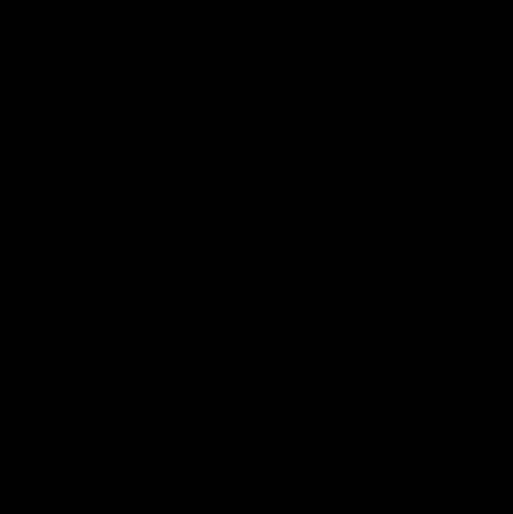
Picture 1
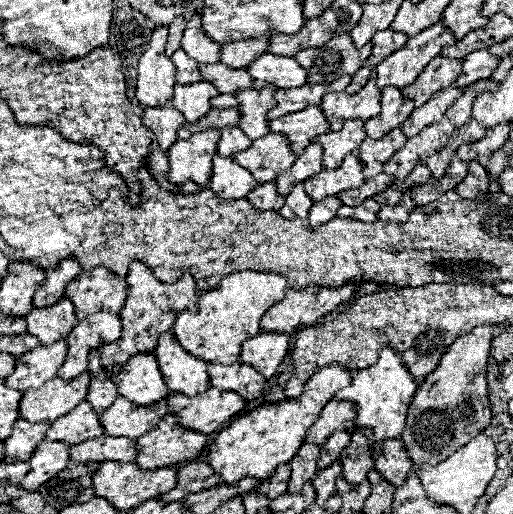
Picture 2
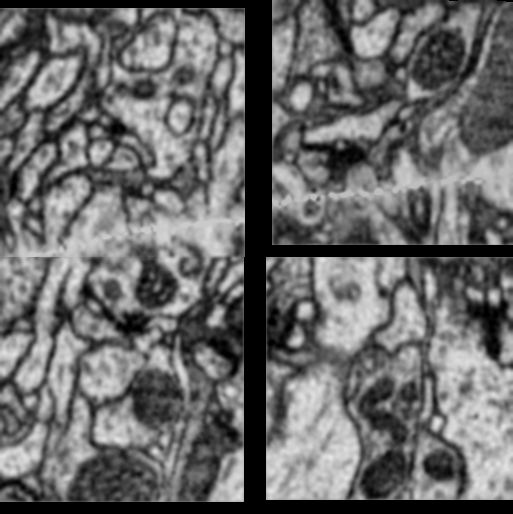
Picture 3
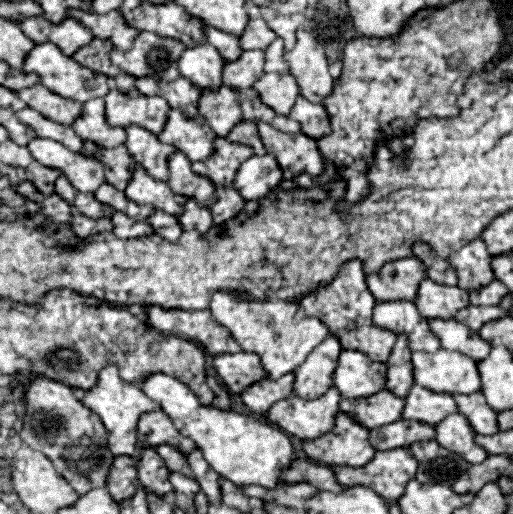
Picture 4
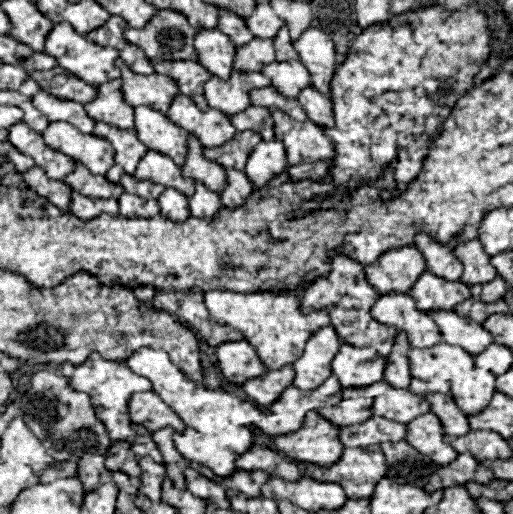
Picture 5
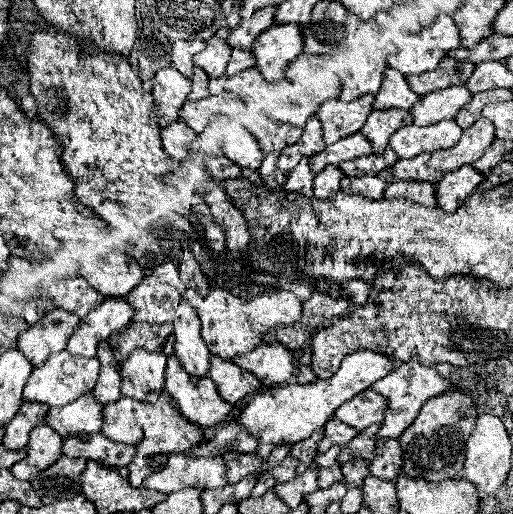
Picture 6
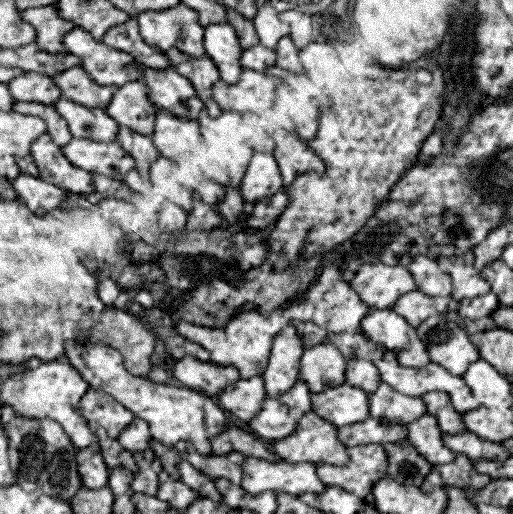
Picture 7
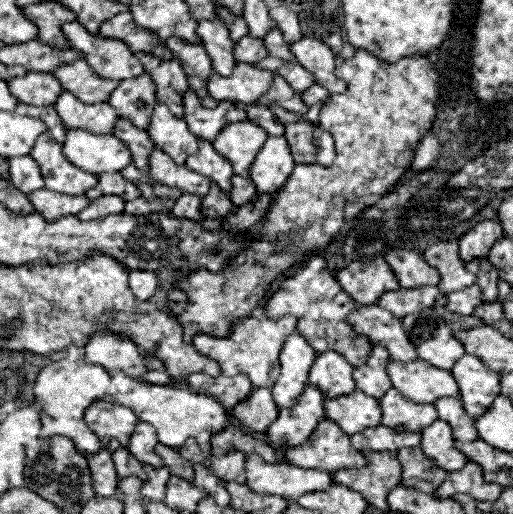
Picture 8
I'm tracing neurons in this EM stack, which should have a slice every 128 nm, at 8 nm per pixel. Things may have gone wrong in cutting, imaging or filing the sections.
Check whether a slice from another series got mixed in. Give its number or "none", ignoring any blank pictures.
3

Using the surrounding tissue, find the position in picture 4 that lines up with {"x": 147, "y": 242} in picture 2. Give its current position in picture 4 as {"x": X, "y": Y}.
{"x": 346, "y": 235}

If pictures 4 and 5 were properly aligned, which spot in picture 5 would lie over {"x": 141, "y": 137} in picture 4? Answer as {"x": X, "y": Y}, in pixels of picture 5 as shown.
{"x": 148, "y": 119}

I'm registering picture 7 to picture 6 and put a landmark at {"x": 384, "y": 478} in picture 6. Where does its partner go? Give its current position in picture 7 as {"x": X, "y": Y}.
{"x": 91, "y": 487}

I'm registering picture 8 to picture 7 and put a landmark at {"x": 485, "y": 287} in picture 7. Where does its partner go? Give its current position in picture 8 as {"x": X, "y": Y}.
{"x": 472, "y": 281}

